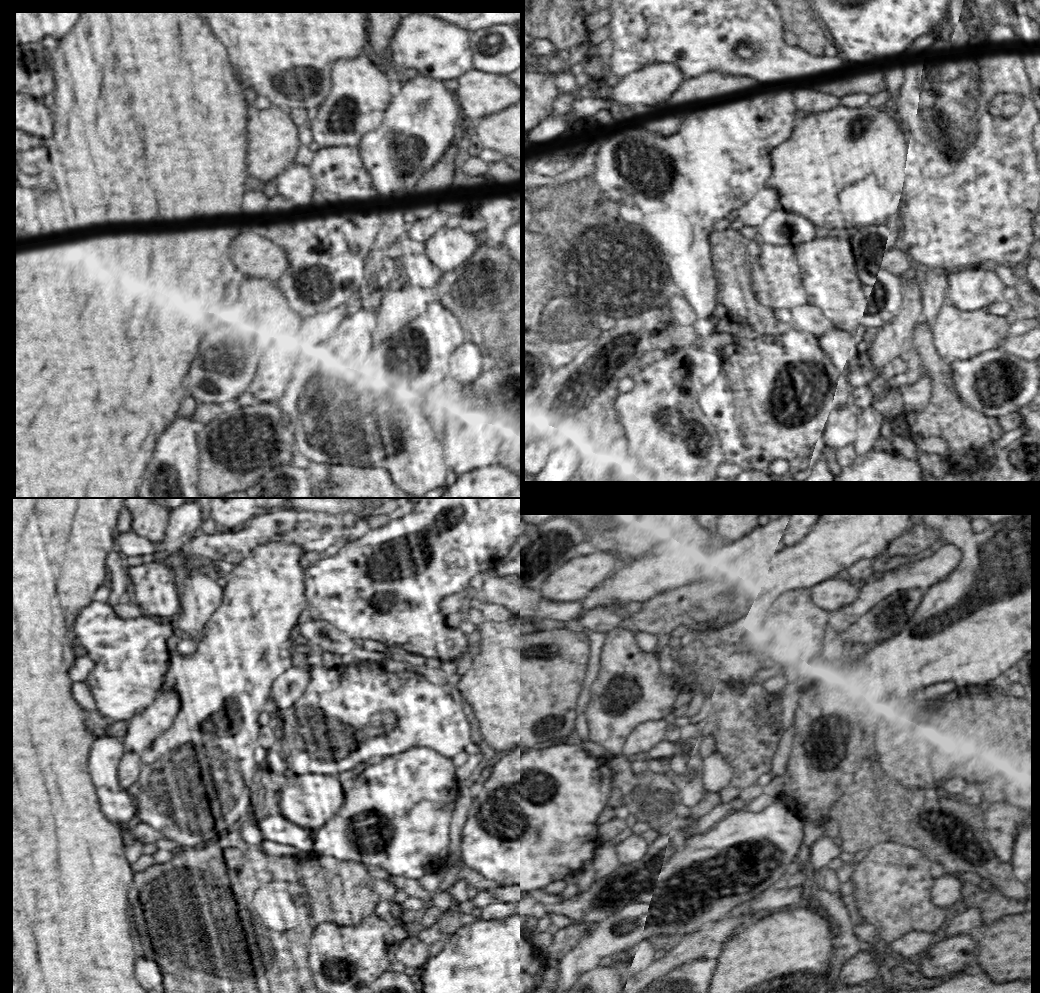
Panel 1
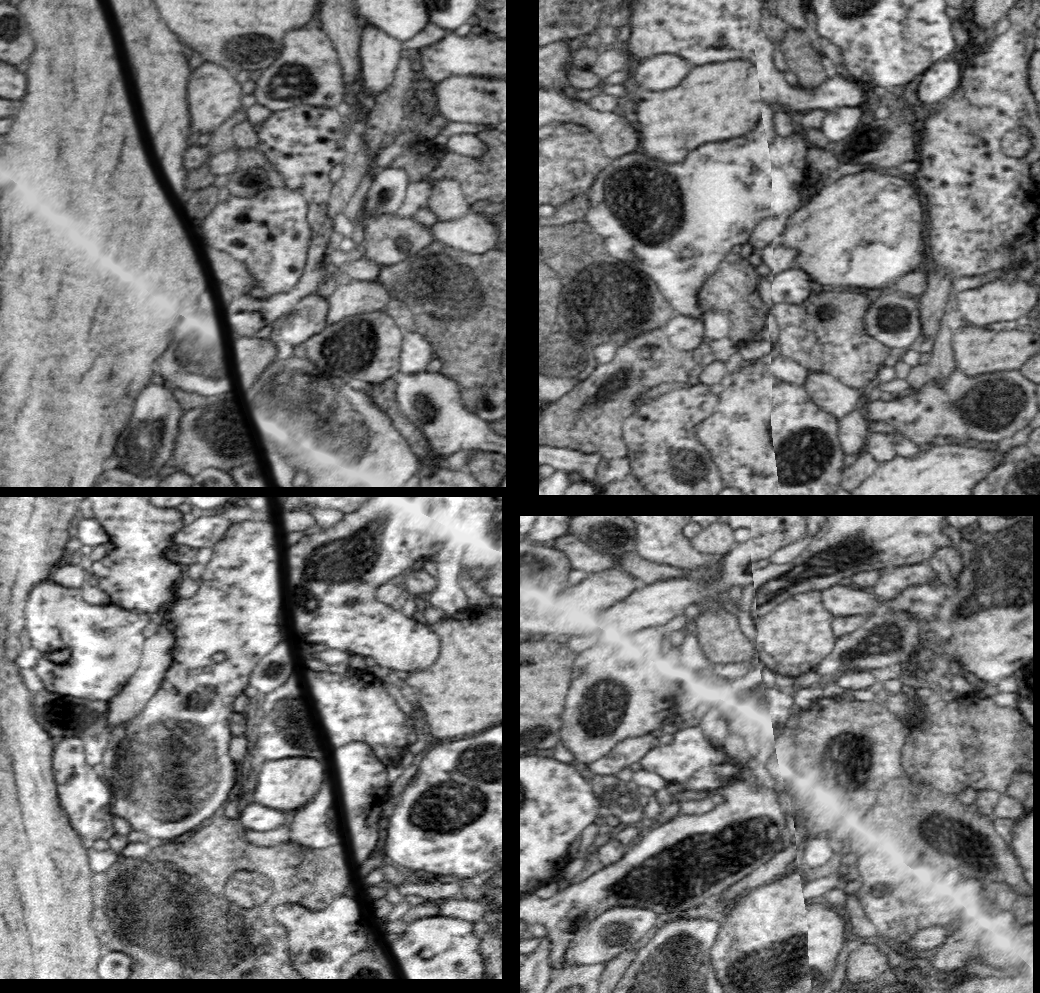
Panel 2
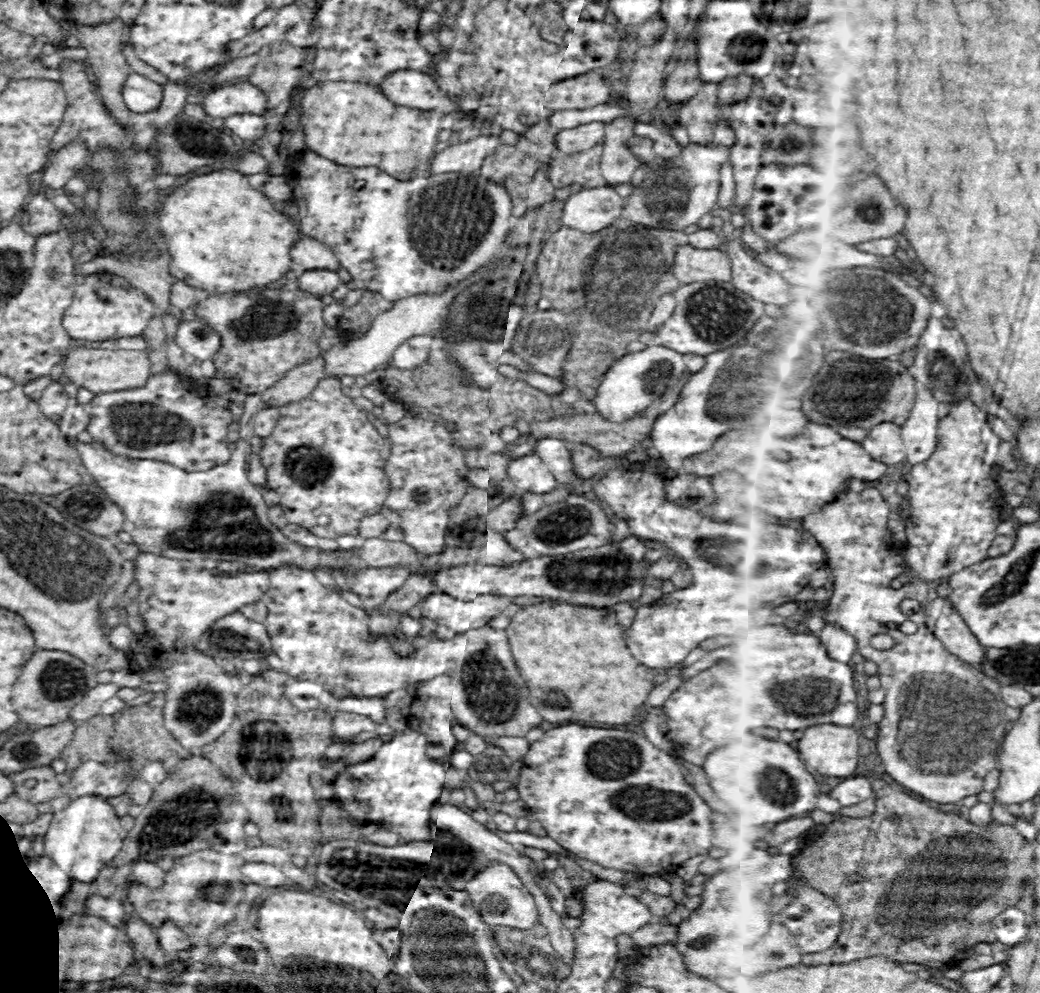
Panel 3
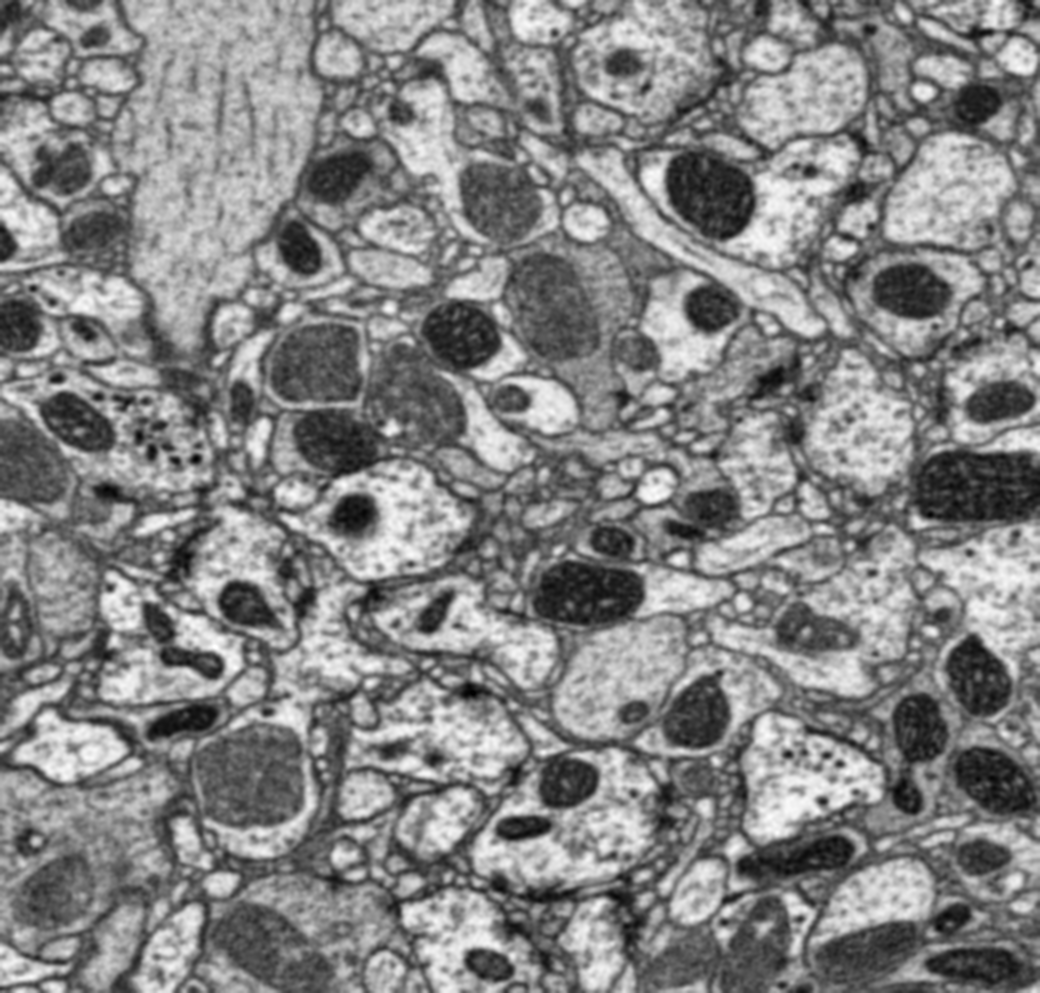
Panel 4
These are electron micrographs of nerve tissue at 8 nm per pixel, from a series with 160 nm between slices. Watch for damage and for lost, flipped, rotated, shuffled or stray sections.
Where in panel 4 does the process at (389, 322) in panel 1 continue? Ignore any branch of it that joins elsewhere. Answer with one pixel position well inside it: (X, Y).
(485, 284)

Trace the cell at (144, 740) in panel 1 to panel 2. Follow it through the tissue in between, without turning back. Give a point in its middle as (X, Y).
(155, 659)

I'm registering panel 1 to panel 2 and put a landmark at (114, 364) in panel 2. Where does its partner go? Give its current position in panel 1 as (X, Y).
(133, 372)

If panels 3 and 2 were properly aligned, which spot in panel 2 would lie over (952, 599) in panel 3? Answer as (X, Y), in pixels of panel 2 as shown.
(146, 643)

